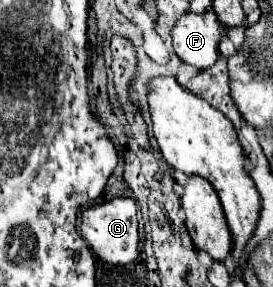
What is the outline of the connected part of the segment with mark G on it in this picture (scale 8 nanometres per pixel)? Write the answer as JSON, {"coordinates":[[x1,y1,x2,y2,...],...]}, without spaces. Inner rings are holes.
{"coordinates":[[117,197,113,201,89,207,83,211,83,223,81,233,85,241,89,243,91,251,105,263,113,265,127,265,137,257,139,244,139,229,137,218,137,205,133,199]]}

